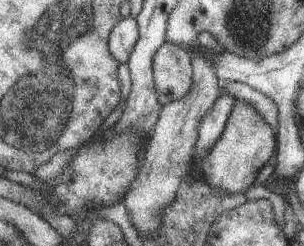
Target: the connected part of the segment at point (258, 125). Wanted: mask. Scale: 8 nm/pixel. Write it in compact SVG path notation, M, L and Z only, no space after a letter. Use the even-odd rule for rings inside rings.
M236 100L219 138L200 160L203 173L200 178L209 188L229 194L245 193L273 154L273 148L275 136L261 115L245 101Z

